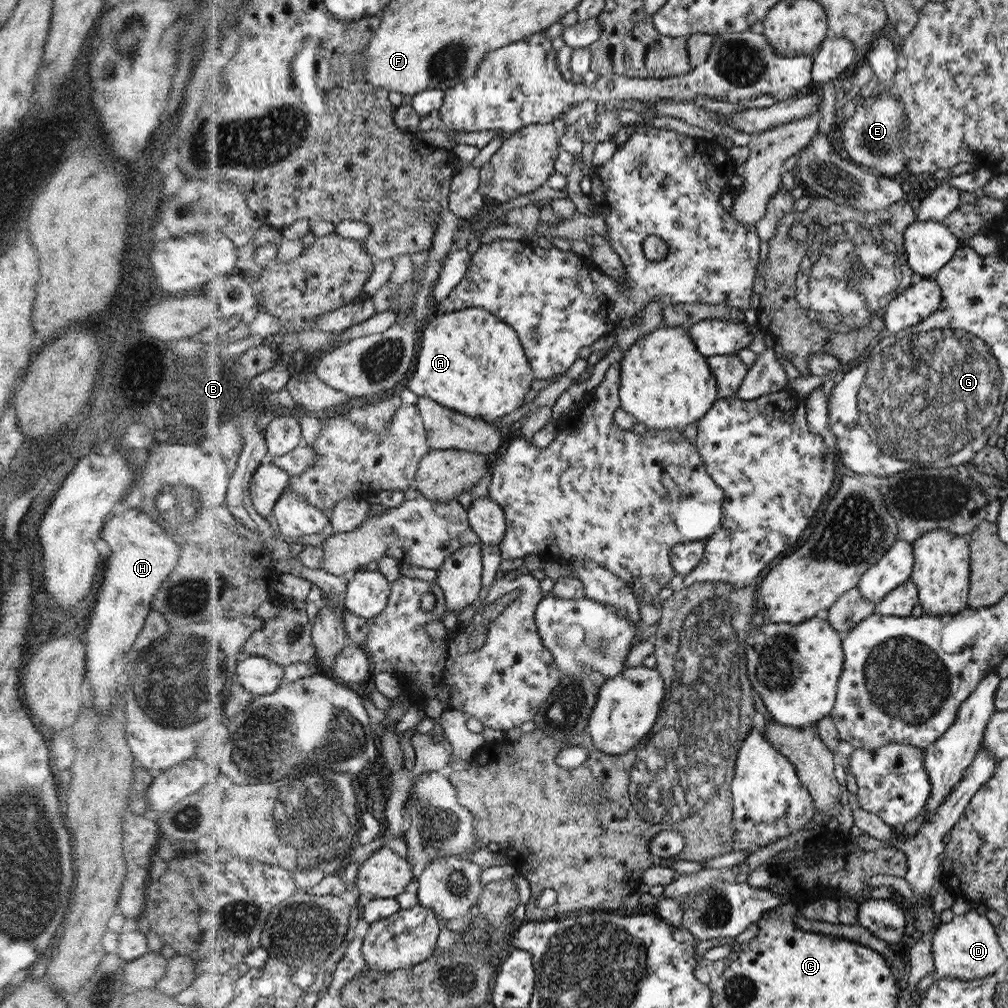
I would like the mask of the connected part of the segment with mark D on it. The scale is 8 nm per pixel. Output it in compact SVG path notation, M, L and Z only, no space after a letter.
M970 910L964 915L954 915L950 922L941 923L933 934L931 956L935 966L934 982L941 978L958 980L976 980L985 976L1003 972L1007 954L1000 946L999 935L994 932L991 920L986 915Z

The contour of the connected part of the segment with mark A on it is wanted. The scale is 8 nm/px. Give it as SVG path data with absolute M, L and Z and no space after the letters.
M470 307L452 313L437 313L425 322L423 333L419 363L407 382L408 389L420 397L432 397L460 414L490 423L522 406L524 396L532 386L533 372L530 372L530 360L522 342L507 322L483 308Z

